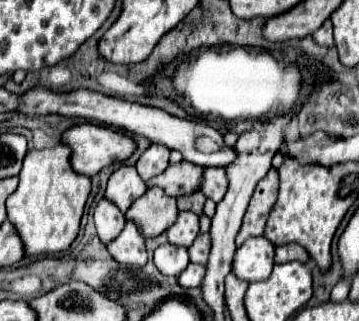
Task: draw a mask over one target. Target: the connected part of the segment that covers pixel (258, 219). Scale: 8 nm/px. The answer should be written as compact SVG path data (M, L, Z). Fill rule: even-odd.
M272 168L258 182L258 186L256 186L256 190L252 194L250 206L246 210L242 228L240 228L238 238L236 238L236 246L242 246L246 238L262 236L266 220L268 220L268 214L270 214L270 210L272 210L272 206L276 202L276 196L278 196L278 172Z

